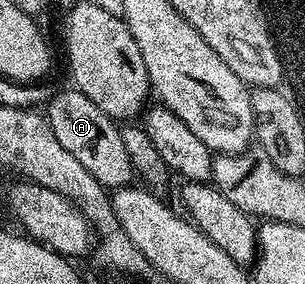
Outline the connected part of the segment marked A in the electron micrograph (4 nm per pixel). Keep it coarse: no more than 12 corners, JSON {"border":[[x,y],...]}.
{"border":[[67,88],[44,110],[103,188],[135,173],[119,123]]}

